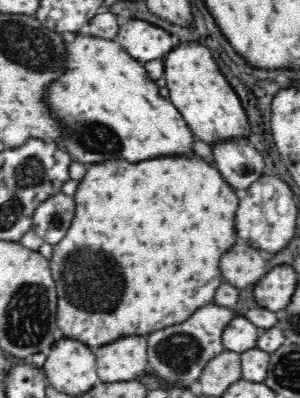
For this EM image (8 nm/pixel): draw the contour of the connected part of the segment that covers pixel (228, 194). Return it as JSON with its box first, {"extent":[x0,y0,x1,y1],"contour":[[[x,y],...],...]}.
{"extent":[50,156,239,349],"contour":[[[193,156],[193,160],[149,160],[149,164],[125,164],[125,162],[93,164],[87,169],[87,176],[80,183],[73,197],[76,200],[76,219],[73,220],[73,226],[69,228],[65,238],[54,246],[53,258],[50,260],[53,278],[57,280],[57,292],[59,292],[59,312],[57,312],[56,323],[65,338],[78,340],[79,343],[83,343],[91,349],[107,347],[127,336],[147,338],[154,332],[185,322],[199,308],[213,304],[211,300],[215,296],[217,286],[225,282],[225,278],[219,270],[221,260],[217,260],[217,258],[221,258],[225,252],[229,252],[237,242],[235,216],[237,216],[237,206],[239,206],[235,192],[223,182],[221,174],[213,166],[201,162],[197,156]]]}

